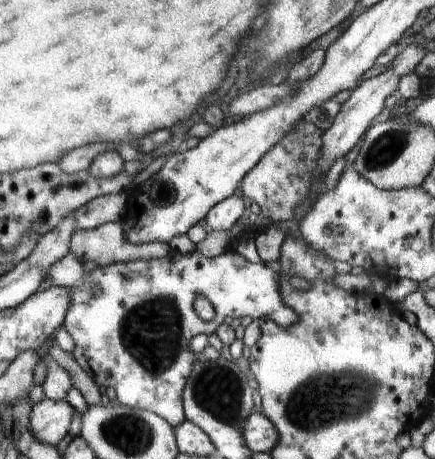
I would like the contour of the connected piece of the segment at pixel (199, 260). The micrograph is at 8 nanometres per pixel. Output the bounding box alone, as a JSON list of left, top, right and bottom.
[47,247,299,429]

